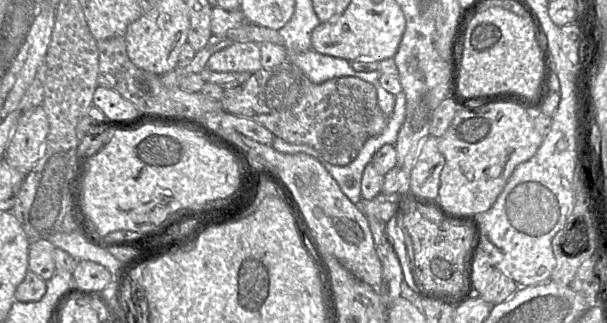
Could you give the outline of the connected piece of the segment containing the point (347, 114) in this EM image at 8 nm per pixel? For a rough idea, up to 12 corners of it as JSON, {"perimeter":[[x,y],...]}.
{"perimeter":[[289,61],[224,90],[224,111],[347,166],[377,91]]}

